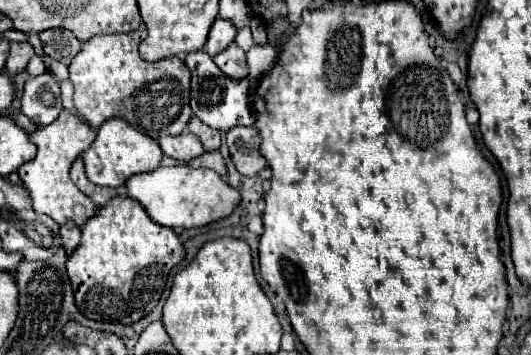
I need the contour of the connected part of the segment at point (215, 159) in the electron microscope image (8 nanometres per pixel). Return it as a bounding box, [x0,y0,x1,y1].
[191,152,227,178]

